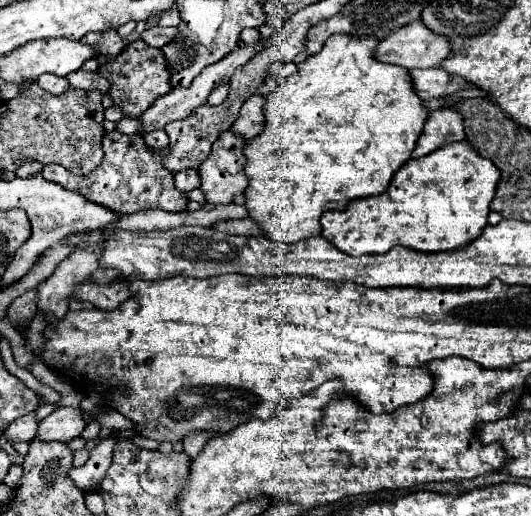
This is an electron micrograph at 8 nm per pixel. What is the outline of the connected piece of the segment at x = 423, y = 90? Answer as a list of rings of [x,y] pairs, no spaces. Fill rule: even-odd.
[[[434,67],[434,69],[410,69],[408,75],[412,79],[414,91],[424,101],[426,99],[434,99],[434,97],[442,97],[442,95],[450,95],[450,93],[456,93],[460,89],[472,87],[470,83],[460,81],[458,77],[450,77],[440,67]]]

